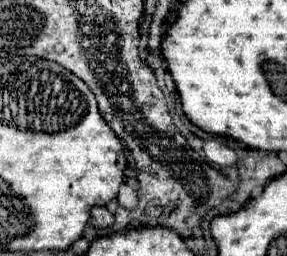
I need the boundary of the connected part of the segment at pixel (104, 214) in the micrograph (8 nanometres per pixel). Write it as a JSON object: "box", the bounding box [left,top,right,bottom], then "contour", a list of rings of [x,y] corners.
{"box":[90,207,114,229],"contour":[[[94,207],[92,217],[90,217],[90,225],[96,227],[96,229],[112,227],[114,225],[114,215],[106,207]]]}

